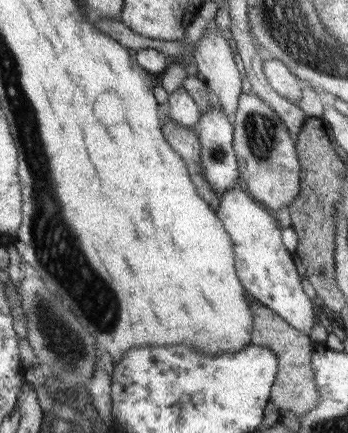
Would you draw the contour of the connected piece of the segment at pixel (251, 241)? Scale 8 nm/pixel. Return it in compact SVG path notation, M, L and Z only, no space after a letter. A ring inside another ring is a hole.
M239 185L224 191L215 212L234 243L236 273L247 293L309 336L316 324L313 303L311 297L303 292L302 277L297 271L294 255L282 242L282 229L273 213Z

